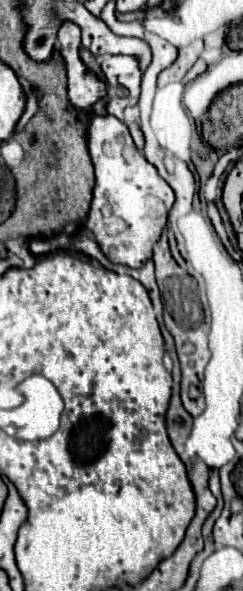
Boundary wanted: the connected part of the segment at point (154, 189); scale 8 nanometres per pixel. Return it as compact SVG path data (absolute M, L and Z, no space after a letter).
M91 117L87 139L95 167L95 189L85 227L95 235L111 263L139 269L151 259L153 245L161 237L175 195L135 147L129 129L117 117Z

